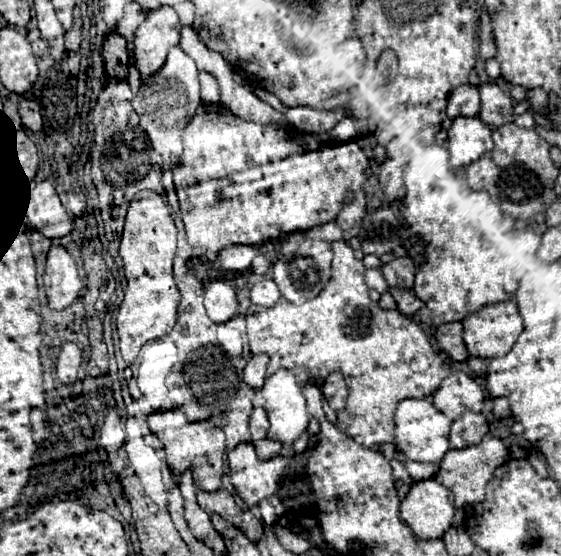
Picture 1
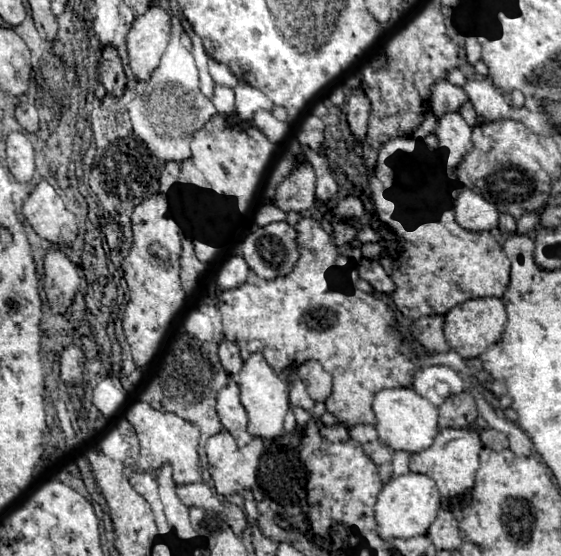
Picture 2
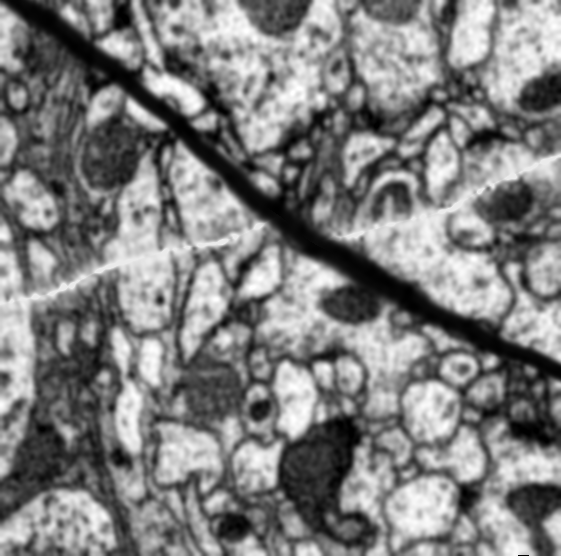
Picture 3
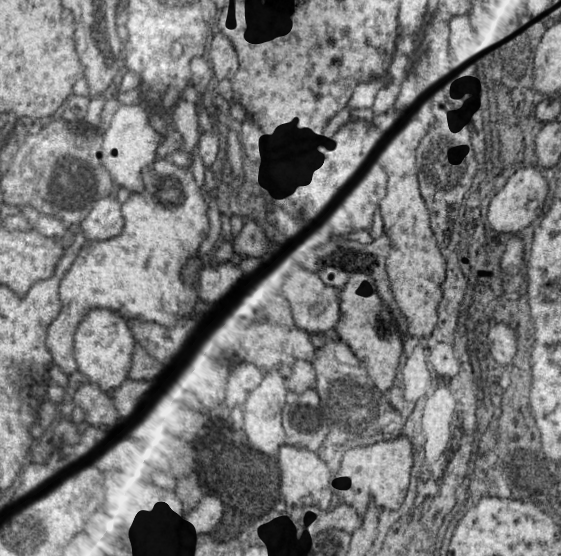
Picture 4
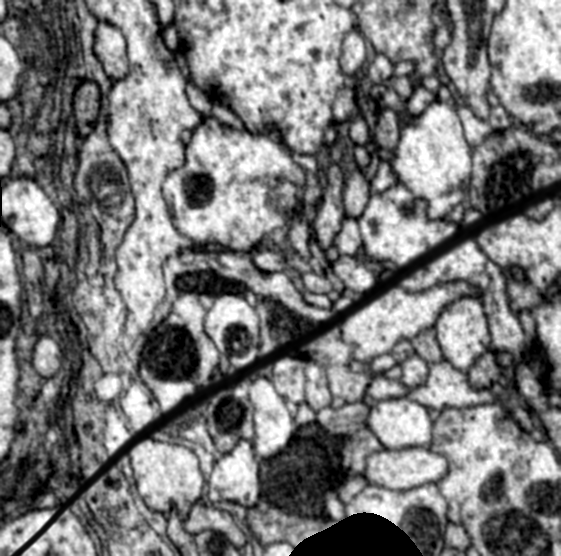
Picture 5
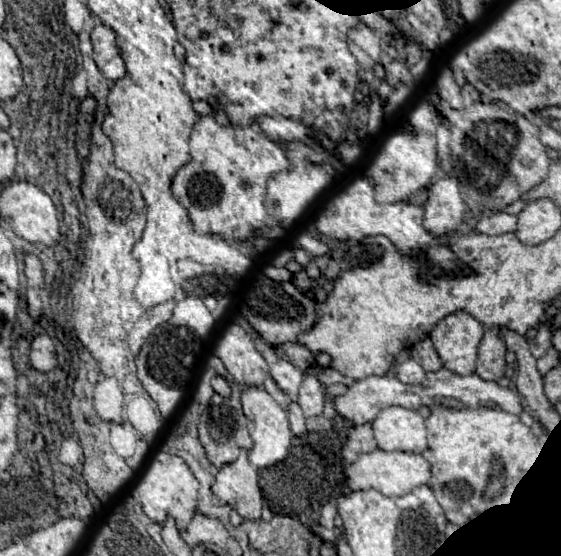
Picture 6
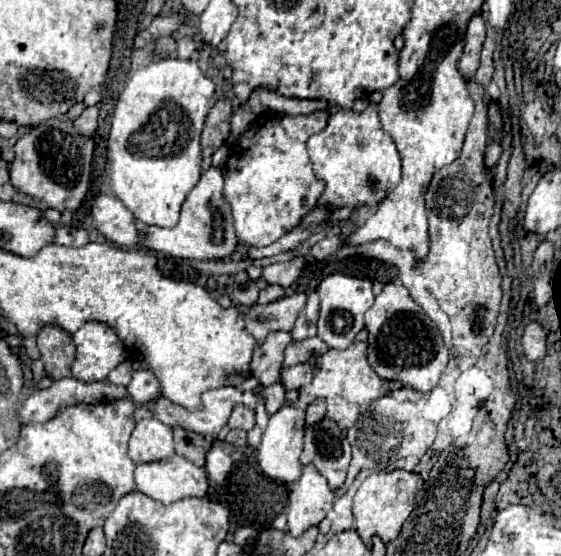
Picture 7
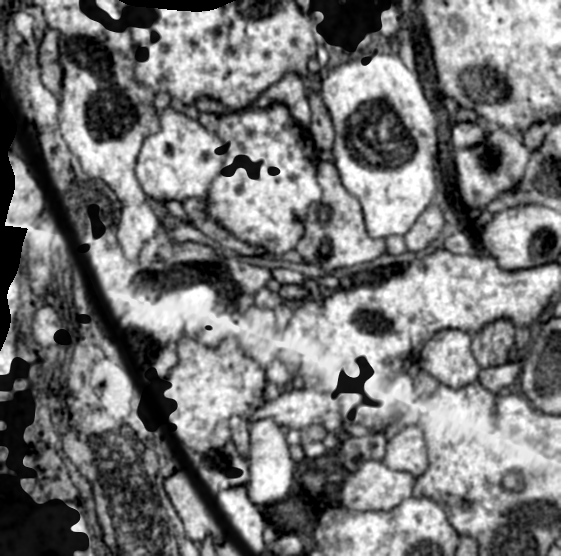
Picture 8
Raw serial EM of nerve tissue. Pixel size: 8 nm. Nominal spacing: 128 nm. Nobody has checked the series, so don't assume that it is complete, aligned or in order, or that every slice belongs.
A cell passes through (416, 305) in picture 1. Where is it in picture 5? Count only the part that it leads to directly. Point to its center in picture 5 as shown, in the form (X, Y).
(352, 274)

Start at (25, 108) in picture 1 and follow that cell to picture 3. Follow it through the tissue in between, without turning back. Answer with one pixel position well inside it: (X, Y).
(17, 95)

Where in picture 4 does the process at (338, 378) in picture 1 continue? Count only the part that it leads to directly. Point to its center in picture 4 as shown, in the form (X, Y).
(207, 387)

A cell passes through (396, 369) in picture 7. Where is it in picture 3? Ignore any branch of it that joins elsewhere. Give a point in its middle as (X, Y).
(209, 300)

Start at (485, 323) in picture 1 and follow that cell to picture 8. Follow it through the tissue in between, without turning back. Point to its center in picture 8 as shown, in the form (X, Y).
(447, 356)

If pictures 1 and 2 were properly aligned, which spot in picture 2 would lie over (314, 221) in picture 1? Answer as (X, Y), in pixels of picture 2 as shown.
(290, 201)

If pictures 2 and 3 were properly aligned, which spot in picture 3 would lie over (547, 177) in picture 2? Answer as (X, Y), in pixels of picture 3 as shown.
(553, 192)

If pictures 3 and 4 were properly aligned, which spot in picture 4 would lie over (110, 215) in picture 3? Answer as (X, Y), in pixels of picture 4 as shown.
(435, 215)

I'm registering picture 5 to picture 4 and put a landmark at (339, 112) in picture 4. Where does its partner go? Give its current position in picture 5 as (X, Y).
(242, 113)

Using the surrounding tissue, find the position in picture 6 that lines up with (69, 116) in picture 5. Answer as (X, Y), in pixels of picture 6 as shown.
(75, 118)

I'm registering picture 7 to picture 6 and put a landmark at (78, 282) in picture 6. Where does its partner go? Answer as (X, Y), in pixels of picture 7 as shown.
(494, 272)

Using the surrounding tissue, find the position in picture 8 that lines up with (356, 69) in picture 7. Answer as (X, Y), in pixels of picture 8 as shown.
(188, 73)

